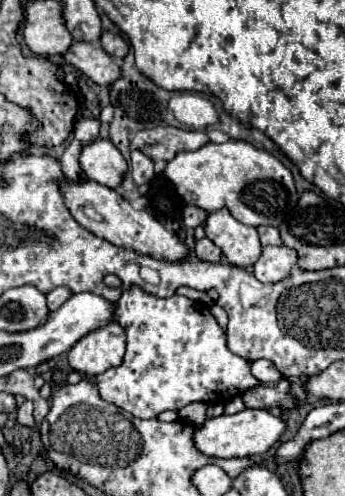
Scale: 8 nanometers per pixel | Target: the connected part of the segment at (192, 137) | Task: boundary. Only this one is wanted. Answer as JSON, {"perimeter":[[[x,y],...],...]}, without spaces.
{"perimeter":[[[153,127],[143,129],[141,133],[133,135],[131,151],[141,149],[147,157],[151,157],[157,165],[157,173],[163,171],[165,163],[173,159],[179,151],[193,151],[205,145],[209,139],[205,131],[185,131],[177,127]]]}

